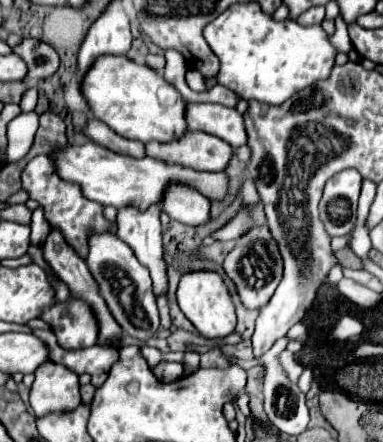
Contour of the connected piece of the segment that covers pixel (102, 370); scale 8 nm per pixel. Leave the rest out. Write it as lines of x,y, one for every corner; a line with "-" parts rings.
35,330
35,336
39,336
47,344
47,348
51,348
51,362
63,364
73,372
89,372
95,388
99,388
107,380
111,366
115,364
115,360
119,360
119,352
115,348
103,348
95,344
81,350
63,350
51,330

